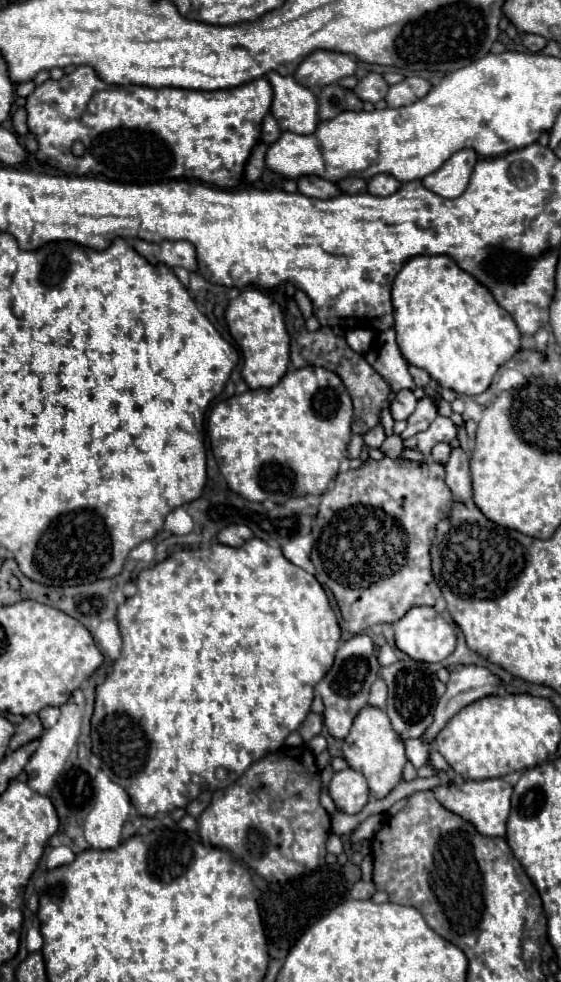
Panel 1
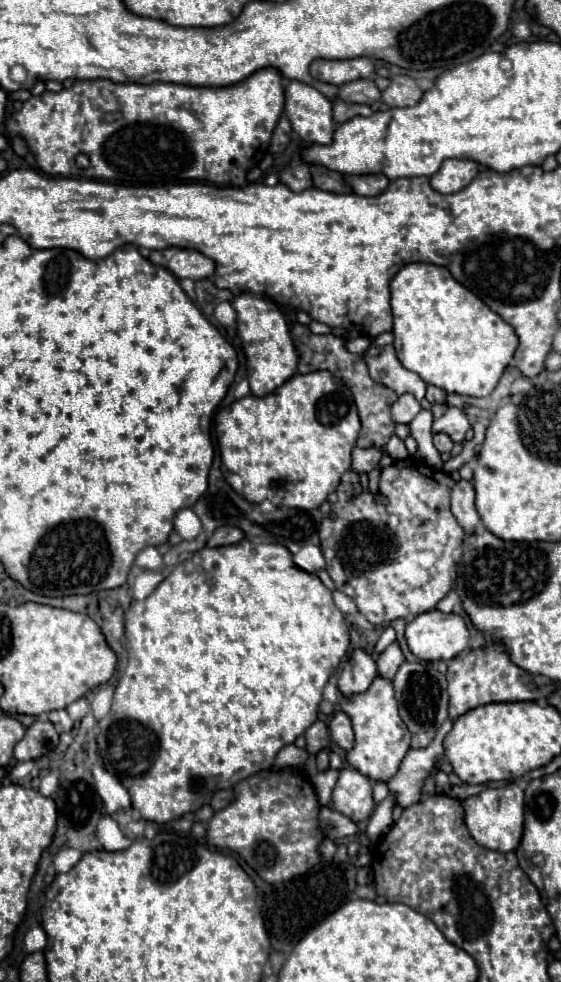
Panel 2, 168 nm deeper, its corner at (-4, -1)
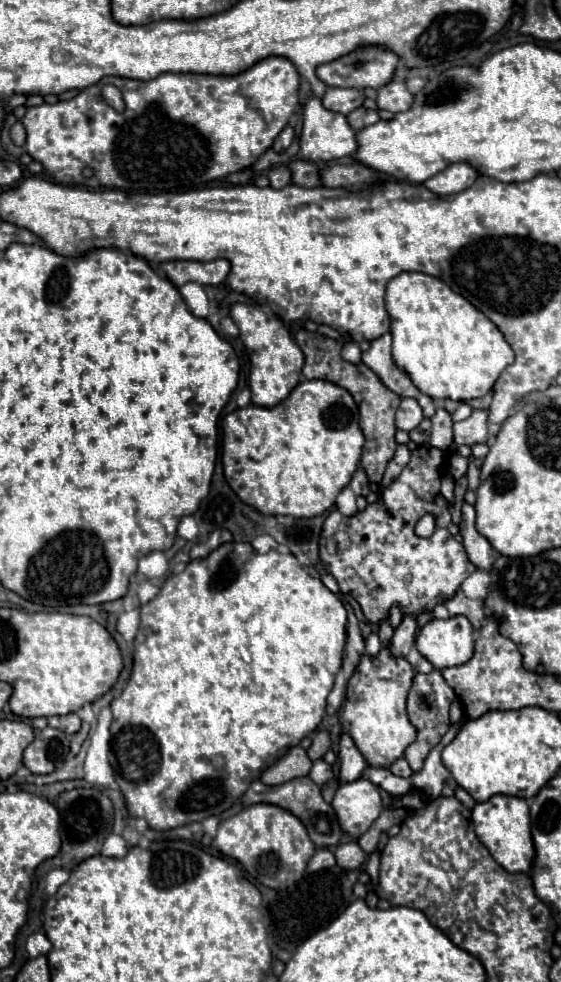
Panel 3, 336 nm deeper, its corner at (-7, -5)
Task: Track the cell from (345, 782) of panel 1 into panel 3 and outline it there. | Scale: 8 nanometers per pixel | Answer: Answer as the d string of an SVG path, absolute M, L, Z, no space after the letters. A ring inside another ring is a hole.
M360 778L356 782L340 784L334 794L332 806L338 816L340 828L348 836L358 838L380 816L382 798L378 786L374 786L368 778Z

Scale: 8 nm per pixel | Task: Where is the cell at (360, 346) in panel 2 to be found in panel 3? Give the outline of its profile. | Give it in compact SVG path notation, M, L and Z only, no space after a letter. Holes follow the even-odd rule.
M346 342L344 348L342 348L342 358L346 362L352 362L352 364L358 364L360 362L360 356L362 356L362 350L358 348L358 344L354 342Z

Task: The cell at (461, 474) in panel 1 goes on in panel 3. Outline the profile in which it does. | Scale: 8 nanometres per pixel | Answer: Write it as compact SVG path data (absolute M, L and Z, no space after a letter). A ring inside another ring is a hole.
M468 502L462 504L462 522L460 522L460 534L462 534L462 544L466 548L466 554L470 558L470 562L480 568L480 570L490 570L494 566L494 550L490 546L490 542L480 536L480 532L476 530L474 524L474 506L470 506Z

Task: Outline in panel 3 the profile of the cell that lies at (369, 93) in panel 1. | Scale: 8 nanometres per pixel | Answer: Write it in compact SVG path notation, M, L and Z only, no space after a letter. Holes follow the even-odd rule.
M328 88L326 94L322 96L322 106L326 110L340 112L344 116L360 108L362 102L364 102L362 90L354 90L354 88Z

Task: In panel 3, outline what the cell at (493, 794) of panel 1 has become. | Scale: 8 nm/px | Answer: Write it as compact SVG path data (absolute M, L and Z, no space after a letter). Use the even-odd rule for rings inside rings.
M502 794L492 796L488 802L474 806L472 822L474 822L474 830L480 838L480 842L490 850L492 858L506 872L528 874L532 870L536 852L534 852L532 834L530 834L530 812L526 808L526 800L516 798L516 796L502 796Z

